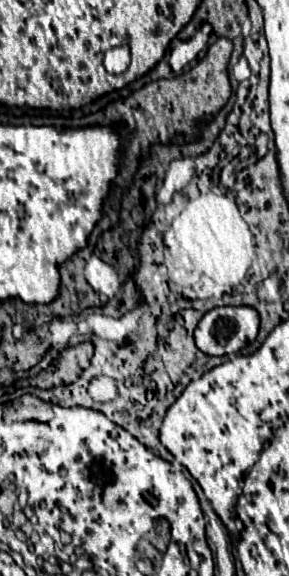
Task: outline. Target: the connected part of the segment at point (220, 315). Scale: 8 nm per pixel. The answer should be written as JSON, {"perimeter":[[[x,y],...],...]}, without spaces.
{"perimeter":[[[220,306],[204,314],[194,330],[198,350],[208,356],[226,356],[242,350],[258,334],[258,312],[250,306]]]}

